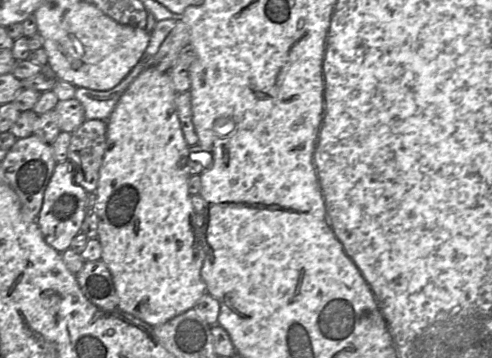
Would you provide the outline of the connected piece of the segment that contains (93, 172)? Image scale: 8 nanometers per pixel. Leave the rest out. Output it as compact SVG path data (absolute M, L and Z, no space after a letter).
M86 120L71 133L68 161L74 168L75 182L88 193L96 191L106 150L107 122Z

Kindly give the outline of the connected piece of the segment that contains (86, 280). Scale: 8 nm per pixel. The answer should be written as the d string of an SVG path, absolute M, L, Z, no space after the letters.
M103 260L85 262L76 274L77 284L85 297L103 311L118 309L118 296L111 273Z

